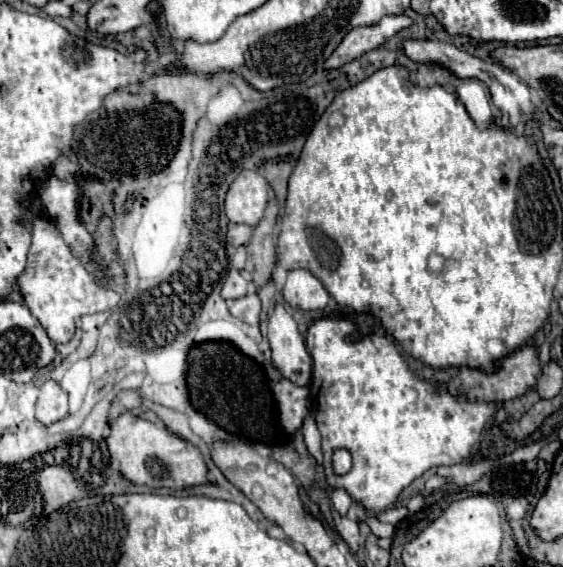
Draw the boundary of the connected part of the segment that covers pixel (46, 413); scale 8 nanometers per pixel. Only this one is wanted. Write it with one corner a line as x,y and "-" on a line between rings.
44,381
40,385
36,401
36,419
42,425
52,425
68,415
68,395
60,389
56,381

